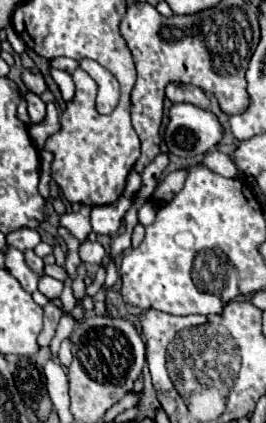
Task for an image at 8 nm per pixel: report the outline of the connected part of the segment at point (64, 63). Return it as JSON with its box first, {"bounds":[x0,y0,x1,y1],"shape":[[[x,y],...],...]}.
{"bounds":[51,56,79,72],"shape":[[[59,56],[59,58],[53,58],[51,60],[51,66],[53,68],[59,68],[59,70],[67,70],[67,72],[75,72],[75,68],[79,66],[73,58],[65,58],[65,56]]]}

